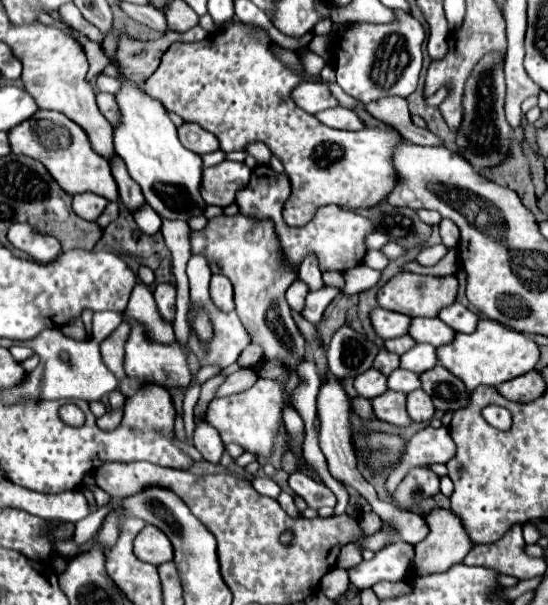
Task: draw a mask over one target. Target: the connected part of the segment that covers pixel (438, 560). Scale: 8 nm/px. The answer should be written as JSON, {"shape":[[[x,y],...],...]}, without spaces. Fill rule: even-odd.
{"shape":[[[435,509],[429,517],[429,535],[415,545],[413,573],[429,575],[443,573],[461,563],[469,553],[469,537],[449,509]]]}

